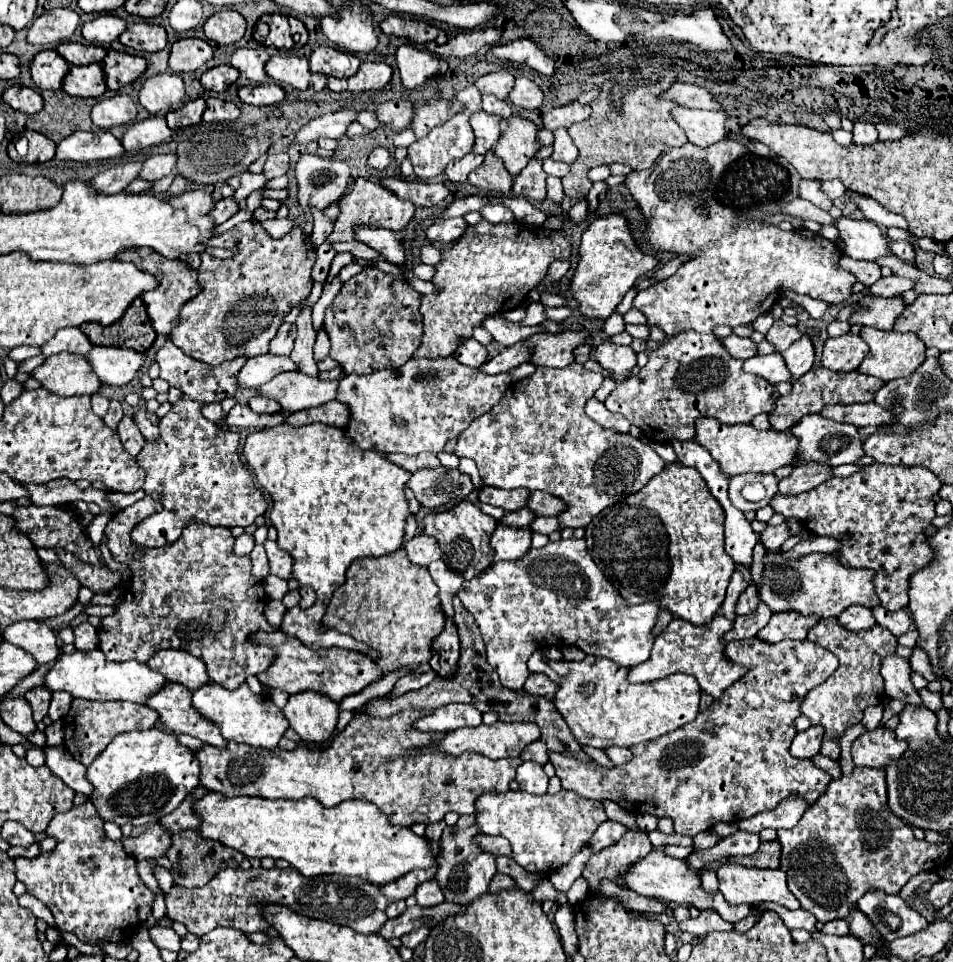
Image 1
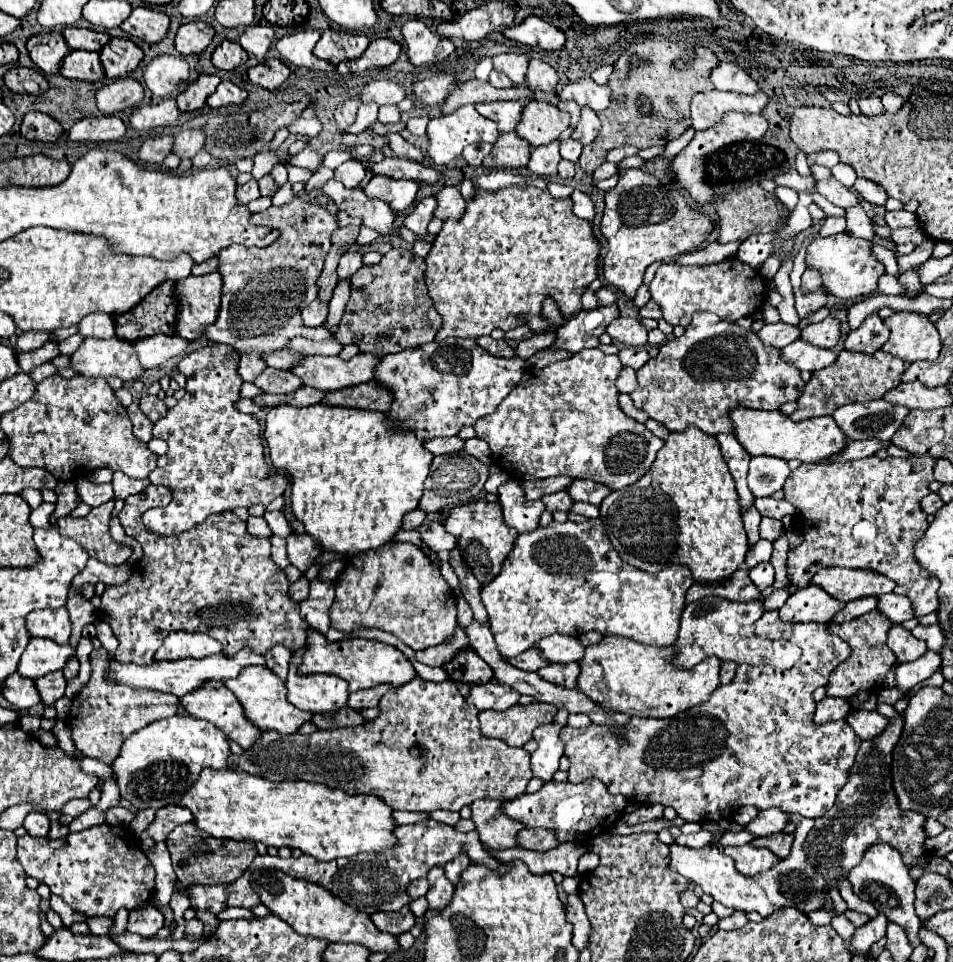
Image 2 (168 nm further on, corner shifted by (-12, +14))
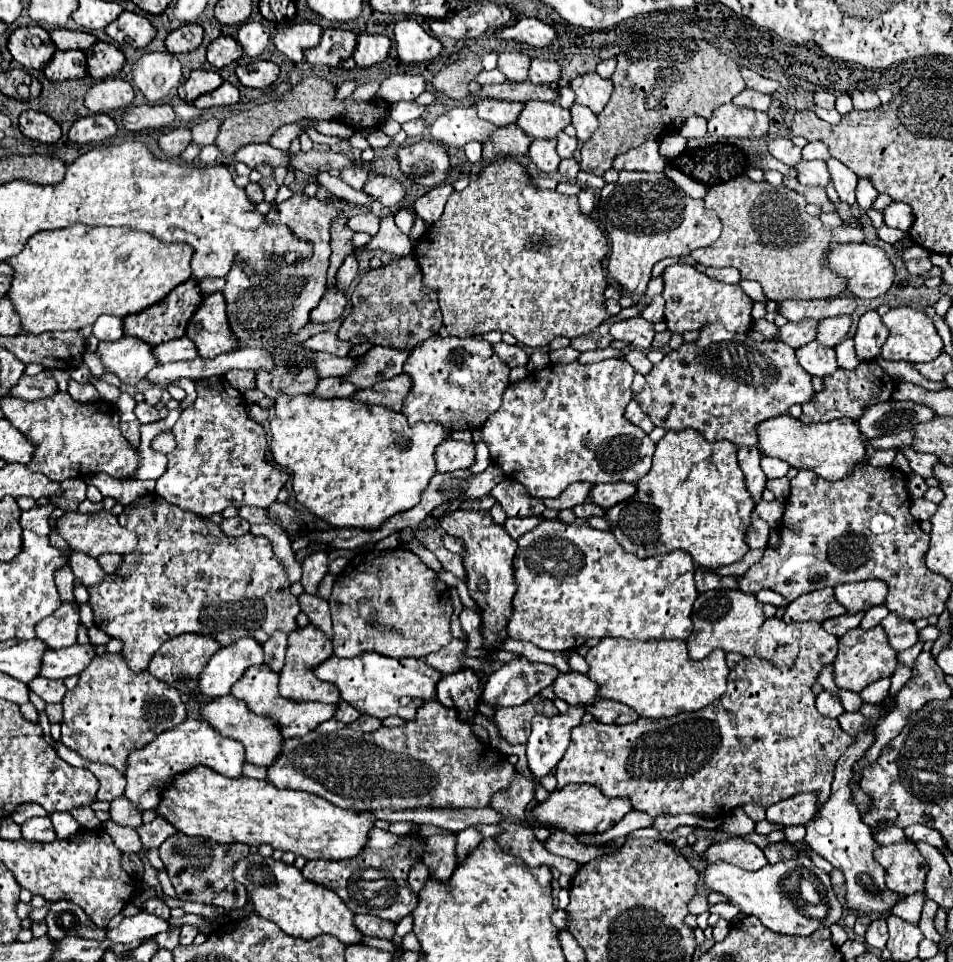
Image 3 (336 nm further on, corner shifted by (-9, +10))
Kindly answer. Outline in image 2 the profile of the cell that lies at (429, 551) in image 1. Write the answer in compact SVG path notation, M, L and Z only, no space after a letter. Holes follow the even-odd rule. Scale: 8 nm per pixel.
M431 522L431 524L423 524L419 530L421 530L423 542L425 542L431 550L439 552L439 550L453 550L453 548L455 548L455 536L449 534L449 532L443 528L443 524Z

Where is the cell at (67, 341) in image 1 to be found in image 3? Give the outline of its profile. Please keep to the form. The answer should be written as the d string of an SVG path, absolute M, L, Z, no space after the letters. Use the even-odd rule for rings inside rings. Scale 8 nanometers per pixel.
M100 316L92 328L98 340L120 340L124 336L124 320L116 316Z

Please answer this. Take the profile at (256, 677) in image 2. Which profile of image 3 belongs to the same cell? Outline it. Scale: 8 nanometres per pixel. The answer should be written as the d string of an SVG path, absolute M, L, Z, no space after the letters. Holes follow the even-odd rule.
M266 664L252 666L250 670L246 670L244 678L240 678L240 682L236 682L232 686L232 694L236 698L244 700L252 712L272 718L280 726L280 732L286 738L304 736L306 732L314 730L318 724L330 720L334 716L334 712L338 710L338 704L336 706L324 706L322 702L288 702L286 698L282 698L278 694L278 674L274 670L270 670Z

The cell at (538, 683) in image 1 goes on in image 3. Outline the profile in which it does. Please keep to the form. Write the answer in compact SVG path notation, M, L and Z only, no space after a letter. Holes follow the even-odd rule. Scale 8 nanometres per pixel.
M578 672L560 674L552 686L556 696L570 706L592 706L598 700L598 684Z

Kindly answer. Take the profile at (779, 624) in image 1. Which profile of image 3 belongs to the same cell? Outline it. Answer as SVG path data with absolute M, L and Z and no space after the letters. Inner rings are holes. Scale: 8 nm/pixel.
M824 588L812 594L804 594L794 602L790 602L784 612L784 620L786 622L806 622L806 620L824 622L826 618L842 616L842 614L846 614L846 610L836 600L834 588Z

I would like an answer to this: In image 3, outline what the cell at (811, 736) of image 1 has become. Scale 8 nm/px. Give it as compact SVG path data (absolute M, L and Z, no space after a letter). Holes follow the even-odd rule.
M822 690L818 696L816 696L816 708L820 710L820 714L828 716L828 718L838 718L844 708L840 704L840 698L828 690Z

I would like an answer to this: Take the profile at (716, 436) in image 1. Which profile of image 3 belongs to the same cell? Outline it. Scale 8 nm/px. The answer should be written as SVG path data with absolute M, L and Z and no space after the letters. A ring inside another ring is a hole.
M784 414L780 418L770 418L760 424L760 442L764 456L776 456L786 460L794 468L814 470L820 478L836 482L852 474L856 464L866 464L866 448L860 438L860 428L850 418L838 418L824 424L802 424L800 420Z

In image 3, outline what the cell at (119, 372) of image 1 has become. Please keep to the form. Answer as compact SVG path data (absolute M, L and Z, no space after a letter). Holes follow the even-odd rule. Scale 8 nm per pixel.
M184 336L166 344L158 344L154 348L154 354L160 364L166 364L176 360L194 360L198 356L198 350L196 350L196 344L188 336Z

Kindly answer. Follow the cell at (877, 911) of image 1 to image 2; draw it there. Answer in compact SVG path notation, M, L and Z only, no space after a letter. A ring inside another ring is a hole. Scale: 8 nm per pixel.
M875 844L871 850L867 850L867 854L863 856L863 862L859 862L855 870L851 870L849 882L853 886L853 892L861 900L869 900L879 912L887 916L889 922L895 922L901 928L905 928L911 946L921 944L919 940L921 920L915 914L915 882L911 880L909 870L903 866L903 860L899 858L899 852L895 848L887 844Z

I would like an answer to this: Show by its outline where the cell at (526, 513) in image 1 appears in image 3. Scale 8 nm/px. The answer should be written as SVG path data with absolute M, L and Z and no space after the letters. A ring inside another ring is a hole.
M588 500L588 502L580 504L580 506L576 506L576 508L574 508L574 514L576 514L578 518L590 518L590 516L606 516L606 510Z

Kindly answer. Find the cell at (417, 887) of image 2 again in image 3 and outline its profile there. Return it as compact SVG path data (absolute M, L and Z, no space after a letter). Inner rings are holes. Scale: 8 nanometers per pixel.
M416 862L416 866L410 868L410 872L408 872L408 884L414 888L416 894L424 888L428 878L430 878L430 872L428 872L428 866L424 862Z

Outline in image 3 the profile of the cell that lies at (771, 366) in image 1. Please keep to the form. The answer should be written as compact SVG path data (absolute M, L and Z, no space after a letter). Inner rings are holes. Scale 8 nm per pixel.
M810 342L796 350L800 366L812 376L828 376L838 368L834 348L828 348L820 342Z

